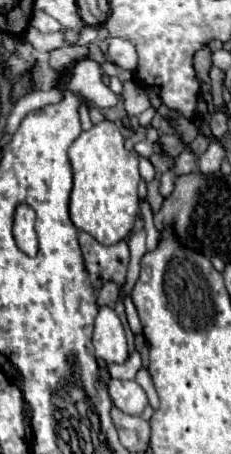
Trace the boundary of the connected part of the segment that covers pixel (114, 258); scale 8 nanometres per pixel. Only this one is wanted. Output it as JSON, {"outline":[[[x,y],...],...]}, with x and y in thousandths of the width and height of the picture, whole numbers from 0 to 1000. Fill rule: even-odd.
{"outline":[[[351,511],[342,537],[368,568],[368,590],[385,599],[394,626],[411,634],[446,630],[455,621],[489,617],[506,626],[541,621],[550,581],[558,581],[558,546],[550,533],[524,529],[489,542],[429,537],[394,515]]]}

